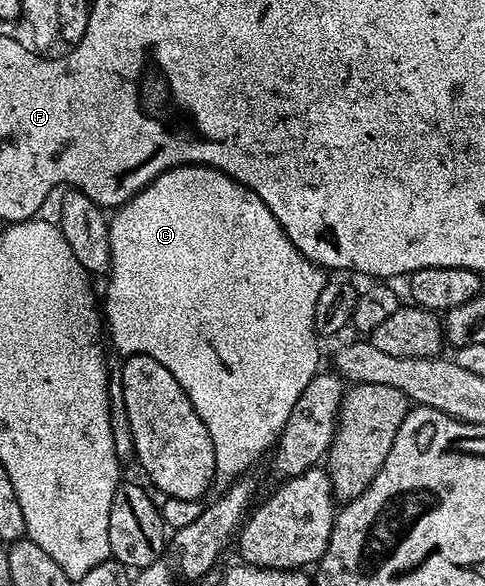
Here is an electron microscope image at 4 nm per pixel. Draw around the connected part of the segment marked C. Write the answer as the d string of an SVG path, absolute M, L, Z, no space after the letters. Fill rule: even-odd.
M184 164L181 168L166 170L158 178L154 178L154 182L147 184L138 195L121 204L111 213L108 241L112 266L107 277L109 280L108 293L104 296L104 316L108 319L112 344L121 352L121 357L149 356L154 358L154 362L162 362L162 366L166 366L166 370L174 374L174 382L178 382L178 386L186 390L186 398L190 398L198 418L202 418L210 434L210 442L214 442L215 487L220 490L229 488L251 469L248 467L267 448L269 451L279 440L280 432L286 426L286 418L290 418L298 396L318 373L320 348L316 345L318 337L314 326L314 306L326 283L325 269L319 264L311 264L296 249L294 242L286 238L282 226L278 226L278 218L270 214L270 206L266 206L266 202L262 202L262 198L258 198L254 190L239 184L233 176L219 172L216 168L208 168L205 164Z

